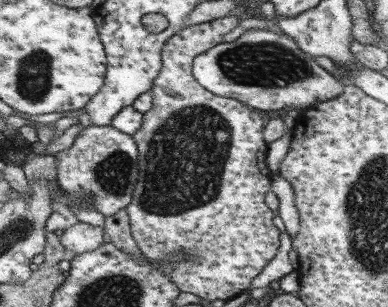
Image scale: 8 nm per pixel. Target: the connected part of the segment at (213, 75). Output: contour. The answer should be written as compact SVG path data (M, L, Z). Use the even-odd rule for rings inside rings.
M266 29L248 30L232 42L220 42L196 55L192 72L208 92L242 101L260 111L282 108L300 111L343 94L342 84L314 64L312 57L292 38Z

